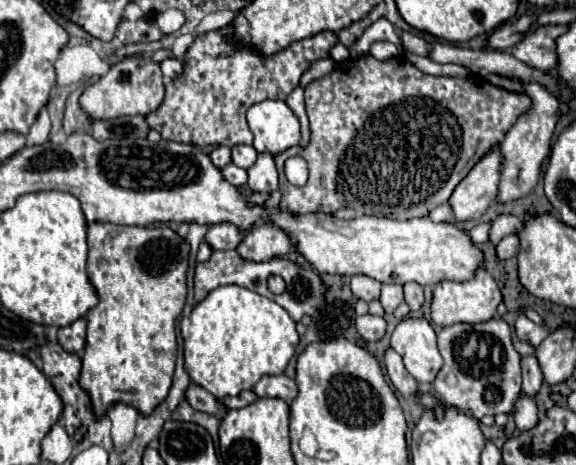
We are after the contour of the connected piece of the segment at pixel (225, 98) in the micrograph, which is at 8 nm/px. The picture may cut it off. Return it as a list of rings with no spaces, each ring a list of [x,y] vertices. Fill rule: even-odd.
[[[224,26],[216,32],[208,32],[204,36],[198,36],[194,44],[190,46],[188,54],[184,56],[184,74],[166,84],[164,102],[146,116],[150,128],[158,130],[164,140],[172,142],[188,142],[194,146],[208,146],[208,144],[220,144],[220,146],[236,146],[236,144],[252,144],[252,132],[246,124],[246,110],[262,100],[286,100],[286,96],[298,86],[302,72],[316,62],[318,58],[326,58],[330,54],[330,48],[336,44],[336,36],[332,32],[320,32],[316,36],[298,40],[290,44],[286,50],[280,50],[274,56],[258,56],[254,50],[248,48],[234,48],[228,42],[228,36],[232,34],[230,26]]]

